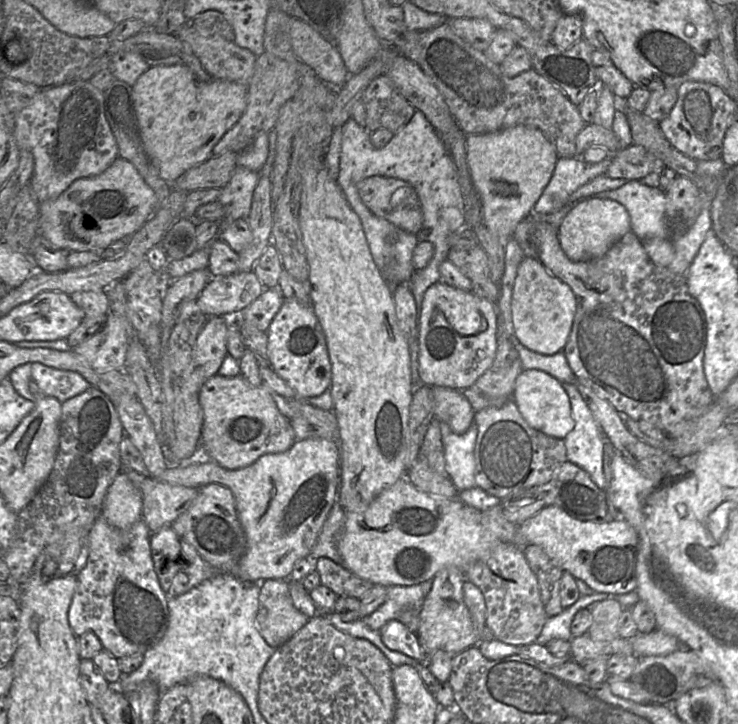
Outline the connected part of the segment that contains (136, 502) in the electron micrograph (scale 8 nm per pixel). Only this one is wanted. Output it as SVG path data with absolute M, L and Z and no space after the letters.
M118 473L107 489L100 515L115 528L131 527L142 514L142 493L124 473Z

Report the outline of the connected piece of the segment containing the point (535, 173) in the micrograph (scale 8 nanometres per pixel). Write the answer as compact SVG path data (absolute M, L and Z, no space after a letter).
M516 125L496 132L467 135L466 155L482 204L483 223L506 246L517 225L532 216L534 205L549 184L559 159L556 149L540 130Z

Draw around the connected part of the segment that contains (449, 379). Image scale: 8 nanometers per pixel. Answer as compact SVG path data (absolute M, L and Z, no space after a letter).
M438 281L425 292L419 314L419 375L422 385L463 391L492 366L497 352L498 314L494 303L473 291Z

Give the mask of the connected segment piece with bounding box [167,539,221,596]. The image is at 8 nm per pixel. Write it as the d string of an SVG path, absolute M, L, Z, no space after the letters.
M180 539L180 559L183 567L177 574L167 592L167 596L179 596L198 586L204 580L221 573L209 565L197 551L184 539Z

